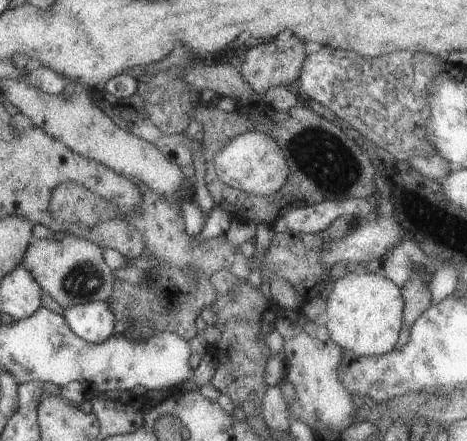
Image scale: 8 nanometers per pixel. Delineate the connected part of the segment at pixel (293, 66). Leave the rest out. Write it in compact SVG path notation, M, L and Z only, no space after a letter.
M289 37L287 40L267 39L245 52L243 52L243 63L239 63L239 73L243 81L253 91L269 89L269 87L284 86L298 78L301 65L305 61L304 41L298 37Z

